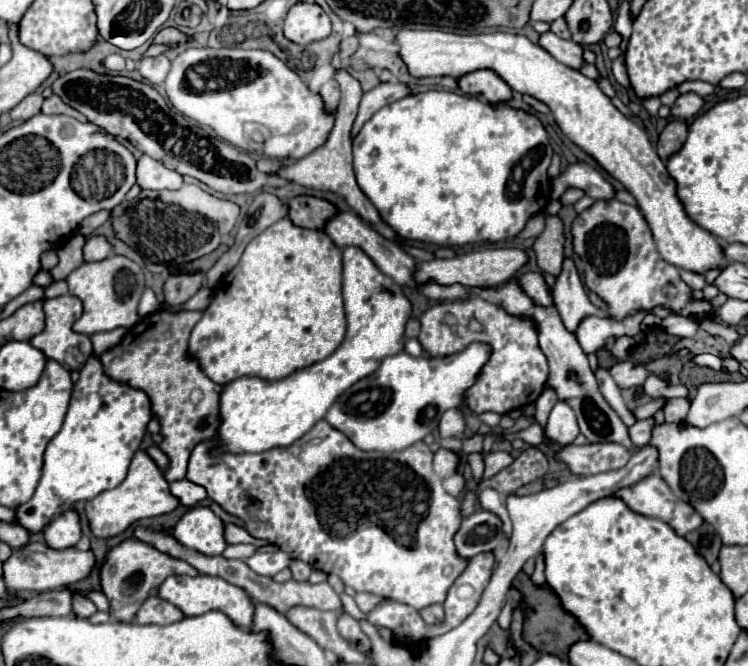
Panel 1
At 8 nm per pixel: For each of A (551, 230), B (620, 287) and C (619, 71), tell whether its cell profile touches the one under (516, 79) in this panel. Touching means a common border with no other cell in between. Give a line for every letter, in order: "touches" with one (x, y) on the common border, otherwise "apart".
A: apart
B: touches (654, 240)
C: apart

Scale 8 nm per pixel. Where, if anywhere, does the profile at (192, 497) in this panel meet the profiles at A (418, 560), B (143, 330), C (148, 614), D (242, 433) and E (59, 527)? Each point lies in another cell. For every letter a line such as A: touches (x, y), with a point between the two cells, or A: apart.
A: touches (198, 484)
B: touches (177, 480)
C: apart
D: apart
E: apart

